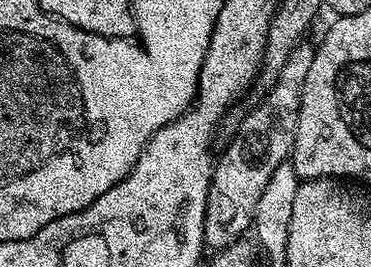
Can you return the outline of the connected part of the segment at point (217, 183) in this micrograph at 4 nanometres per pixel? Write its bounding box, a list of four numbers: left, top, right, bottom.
[203,42,315,249]

